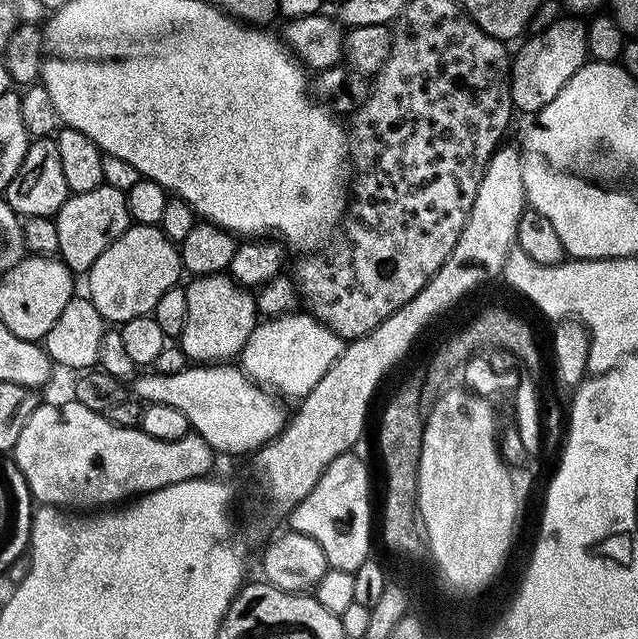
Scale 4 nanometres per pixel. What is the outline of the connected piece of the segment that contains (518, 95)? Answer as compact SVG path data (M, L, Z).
M578 17L565 18L555 18L554 23L548 25L548 29L533 32L529 36L531 39L518 52L516 50L513 52L510 65L510 92L512 93L515 112L530 111L529 113L537 113L540 109L544 109L544 105L548 105L548 101L552 101L552 97L556 97L556 93L560 93L560 89L564 89L564 85L568 85L572 73L576 73L588 61L586 23Z

